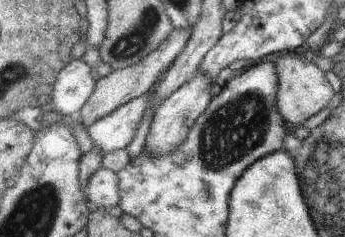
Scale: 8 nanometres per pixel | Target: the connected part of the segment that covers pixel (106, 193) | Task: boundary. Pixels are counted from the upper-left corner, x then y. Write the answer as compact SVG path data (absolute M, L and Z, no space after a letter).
M99 168L87 182L85 192L96 208L119 206L121 186L119 176L110 170Z

